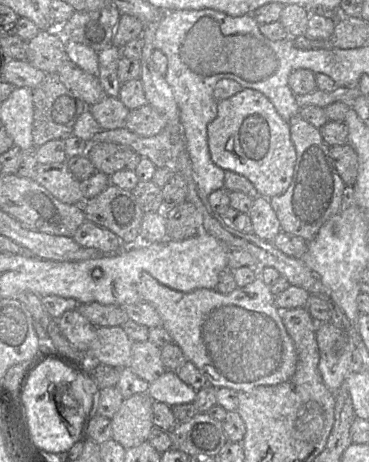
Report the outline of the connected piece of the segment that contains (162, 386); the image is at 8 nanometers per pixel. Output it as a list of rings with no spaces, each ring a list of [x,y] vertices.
[[[165,371],[149,384],[148,395],[156,402],[169,407],[191,404],[197,394],[191,386],[184,383],[174,371]]]

